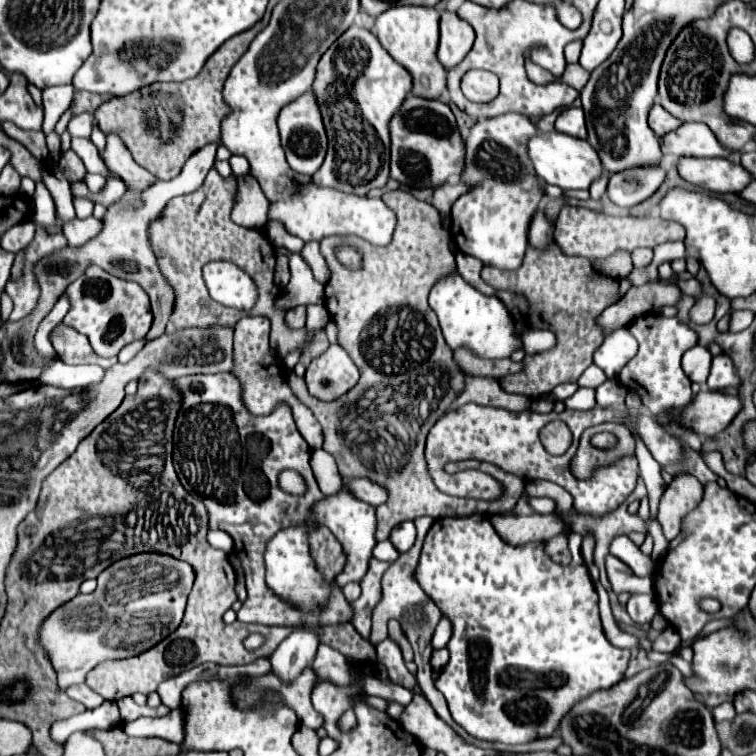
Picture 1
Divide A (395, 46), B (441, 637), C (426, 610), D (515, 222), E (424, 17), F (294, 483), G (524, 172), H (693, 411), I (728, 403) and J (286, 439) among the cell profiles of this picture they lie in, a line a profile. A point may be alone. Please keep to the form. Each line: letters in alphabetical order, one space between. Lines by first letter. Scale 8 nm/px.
A E
B
C
D G
F
H I
J

